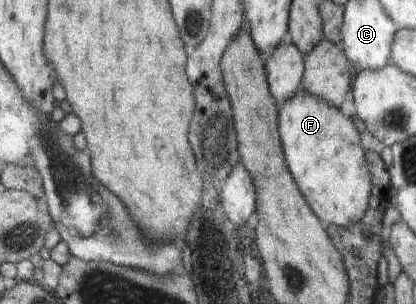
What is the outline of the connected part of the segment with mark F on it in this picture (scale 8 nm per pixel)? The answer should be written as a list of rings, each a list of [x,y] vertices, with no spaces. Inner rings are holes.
[[[302,88],[294,96],[286,98],[286,102],[279,107],[278,130],[288,170],[310,210],[324,220],[326,226],[332,224],[340,228],[352,228],[363,220],[368,208],[372,182],[356,128],[357,122],[346,117],[338,107],[314,94],[308,94]]]

